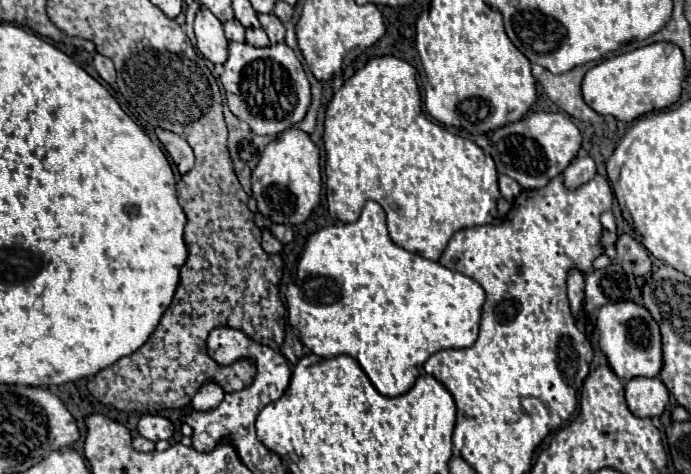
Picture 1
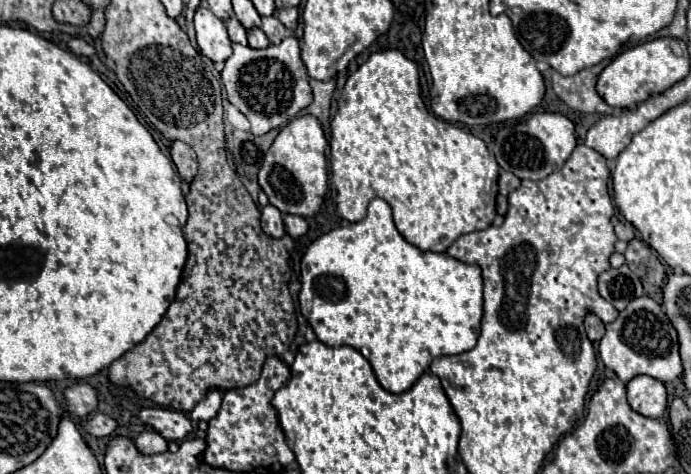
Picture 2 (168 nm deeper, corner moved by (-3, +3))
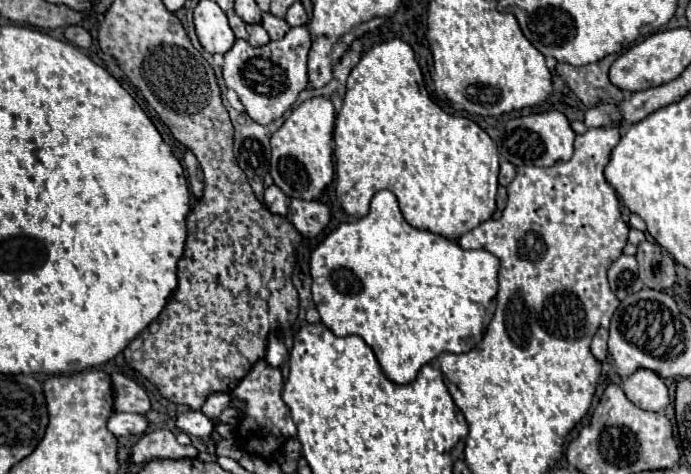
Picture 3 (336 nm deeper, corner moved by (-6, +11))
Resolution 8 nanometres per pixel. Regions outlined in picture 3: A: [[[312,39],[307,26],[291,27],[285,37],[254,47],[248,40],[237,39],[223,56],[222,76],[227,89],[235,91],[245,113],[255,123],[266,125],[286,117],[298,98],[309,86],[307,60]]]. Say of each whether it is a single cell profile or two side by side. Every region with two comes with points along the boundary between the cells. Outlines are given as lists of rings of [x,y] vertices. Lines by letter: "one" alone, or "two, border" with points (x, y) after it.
A: one

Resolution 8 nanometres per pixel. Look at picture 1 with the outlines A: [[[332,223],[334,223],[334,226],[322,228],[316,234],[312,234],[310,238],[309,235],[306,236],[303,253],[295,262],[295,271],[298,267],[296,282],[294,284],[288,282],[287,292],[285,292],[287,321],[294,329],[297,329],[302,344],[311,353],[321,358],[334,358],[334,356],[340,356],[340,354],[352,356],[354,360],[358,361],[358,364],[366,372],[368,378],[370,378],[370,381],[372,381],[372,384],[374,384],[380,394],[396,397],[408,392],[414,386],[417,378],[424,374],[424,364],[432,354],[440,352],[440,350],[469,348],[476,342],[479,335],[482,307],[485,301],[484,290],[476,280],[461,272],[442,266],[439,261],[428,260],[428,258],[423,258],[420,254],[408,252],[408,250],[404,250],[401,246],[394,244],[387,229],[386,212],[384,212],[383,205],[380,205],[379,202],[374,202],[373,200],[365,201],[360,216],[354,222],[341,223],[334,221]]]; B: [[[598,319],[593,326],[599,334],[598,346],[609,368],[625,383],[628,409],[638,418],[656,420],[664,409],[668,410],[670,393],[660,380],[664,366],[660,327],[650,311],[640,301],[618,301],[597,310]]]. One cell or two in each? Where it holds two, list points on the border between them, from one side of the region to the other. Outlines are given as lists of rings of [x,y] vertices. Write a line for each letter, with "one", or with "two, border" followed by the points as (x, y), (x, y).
A: one
B: two, border (658, 377), (636, 376), (624, 382)

